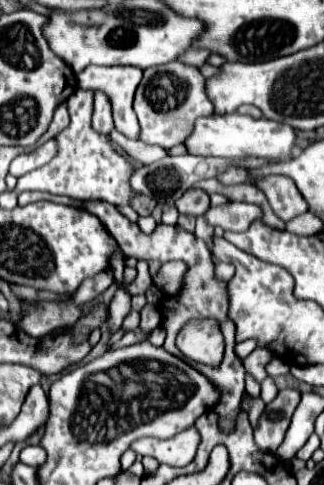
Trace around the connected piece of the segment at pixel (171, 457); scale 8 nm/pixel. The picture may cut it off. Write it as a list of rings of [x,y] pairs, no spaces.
[[[190,426],[168,440],[140,438],[132,442],[130,448],[140,456],[152,456],[158,462],[166,462],[170,466],[186,466],[196,456],[198,444],[200,444],[200,434],[194,426]]]

